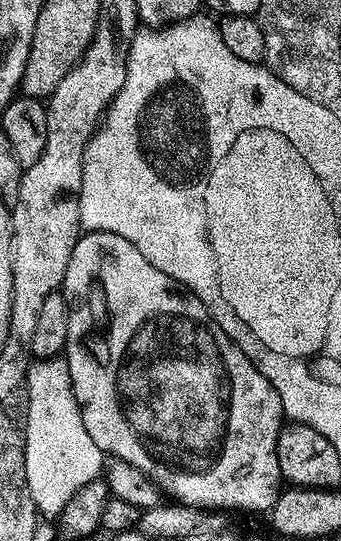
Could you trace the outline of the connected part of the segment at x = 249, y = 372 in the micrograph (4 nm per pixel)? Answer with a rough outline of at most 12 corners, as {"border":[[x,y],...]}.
{"border":[[131,241],[71,249],[63,360],[106,456],[272,512],[279,395]]}

